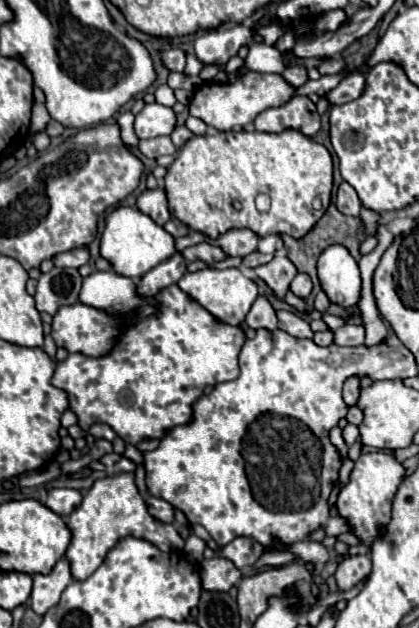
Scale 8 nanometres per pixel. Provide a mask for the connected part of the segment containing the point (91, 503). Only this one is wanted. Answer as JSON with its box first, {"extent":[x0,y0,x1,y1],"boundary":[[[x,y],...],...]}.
{"extent":[65,473,185,581],"boundary":[[[121,473],[115,477],[97,479],[83,497],[83,503],[67,517],[67,527],[73,539],[67,547],[65,559],[71,565],[71,575],[77,581],[87,579],[105,559],[105,555],[125,537],[137,537],[153,543],[161,551],[181,551],[185,541],[173,525],[153,519],[147,511],[143,497],[137,491],[133,473]]]}

